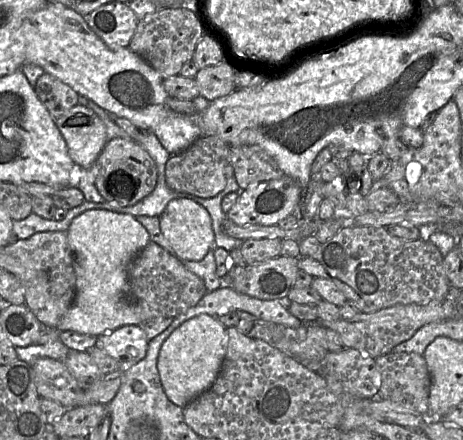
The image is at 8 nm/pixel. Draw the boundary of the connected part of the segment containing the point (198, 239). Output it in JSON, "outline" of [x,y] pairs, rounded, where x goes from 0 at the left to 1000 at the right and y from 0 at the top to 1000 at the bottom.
{"outline":[[[369,455],[343,500],[348,525],[387,591],[432,593],[464,564],[454,486],[421,457]]]}

